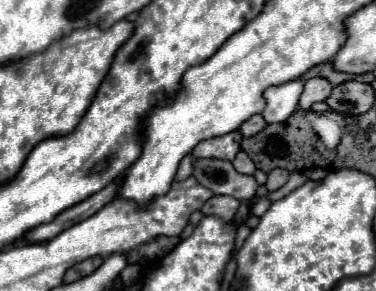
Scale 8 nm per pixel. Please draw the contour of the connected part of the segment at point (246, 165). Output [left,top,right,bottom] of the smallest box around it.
[232,152,256,174]

